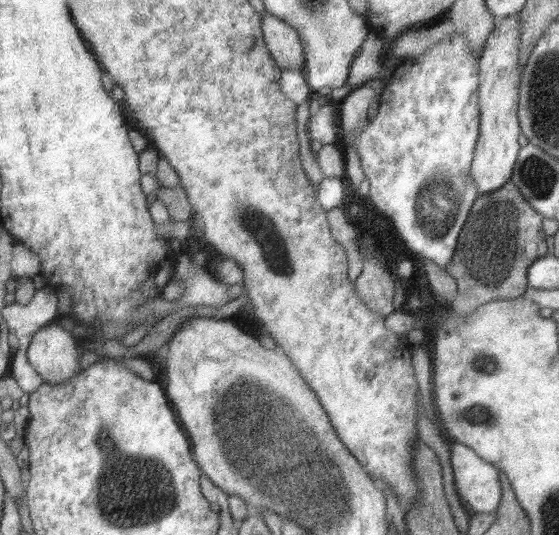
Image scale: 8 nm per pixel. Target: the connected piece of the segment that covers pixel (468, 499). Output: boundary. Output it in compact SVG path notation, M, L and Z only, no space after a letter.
M453 440L449 442L449 459L451 459L451 467L453 467L458 496L463 504L473 513L497 510L503 495L500 483L500 470L495 467L495 464L483 460L469 446Z

